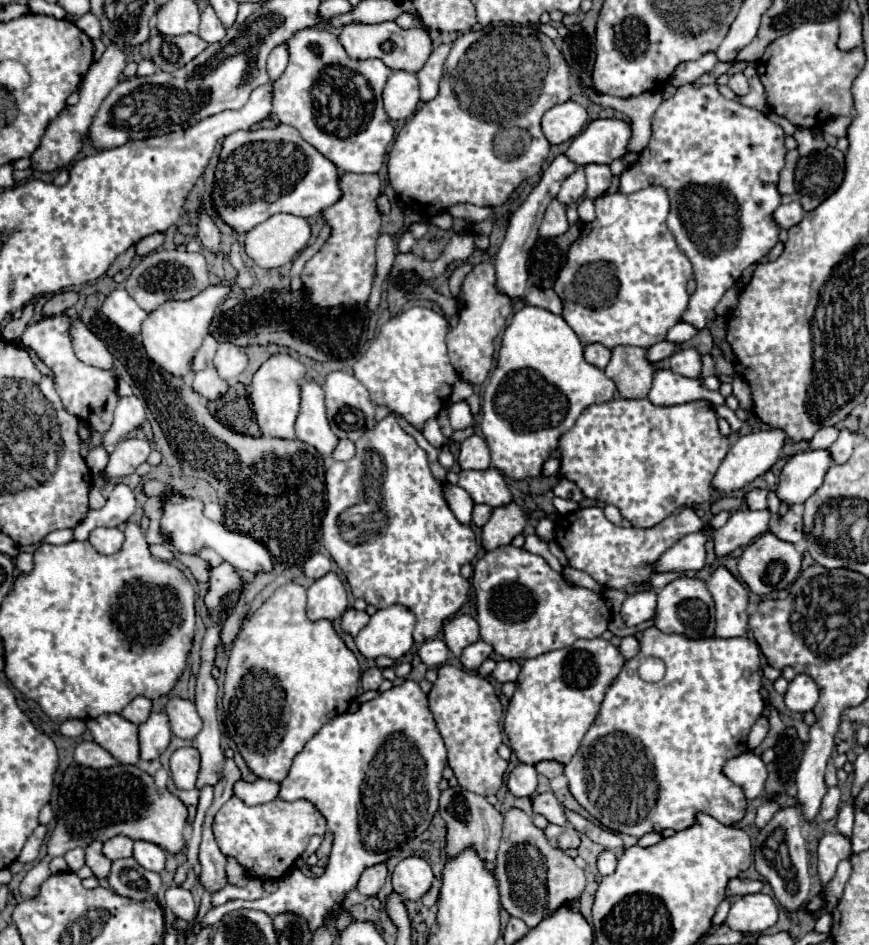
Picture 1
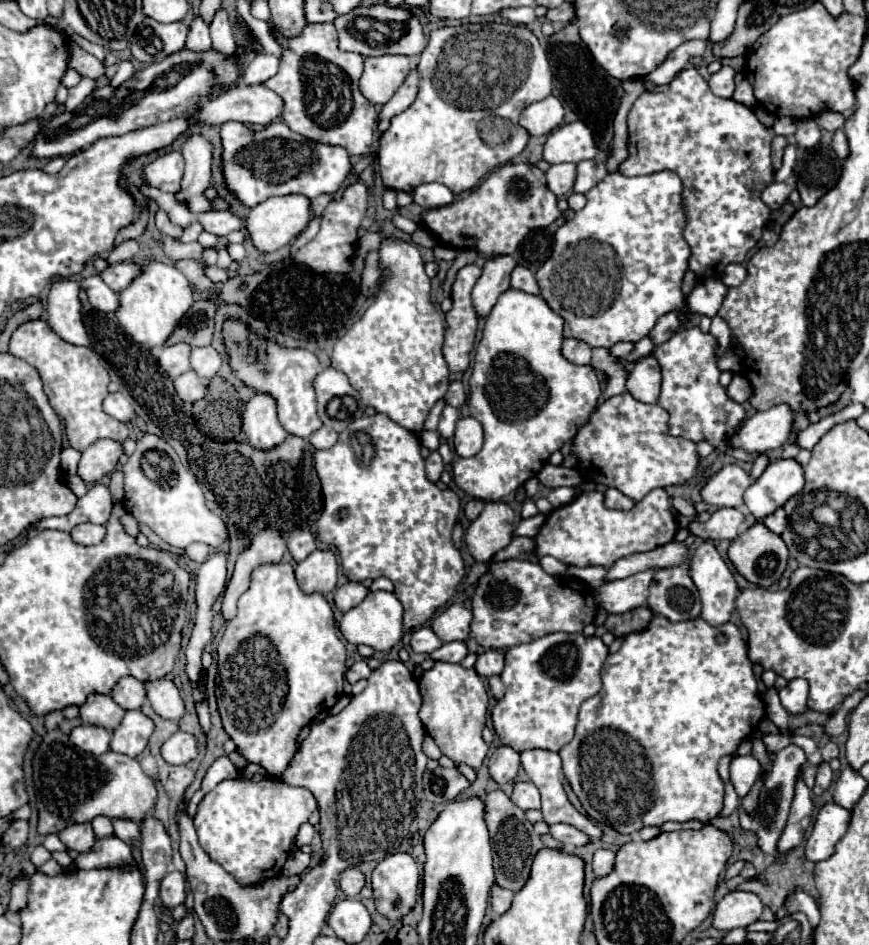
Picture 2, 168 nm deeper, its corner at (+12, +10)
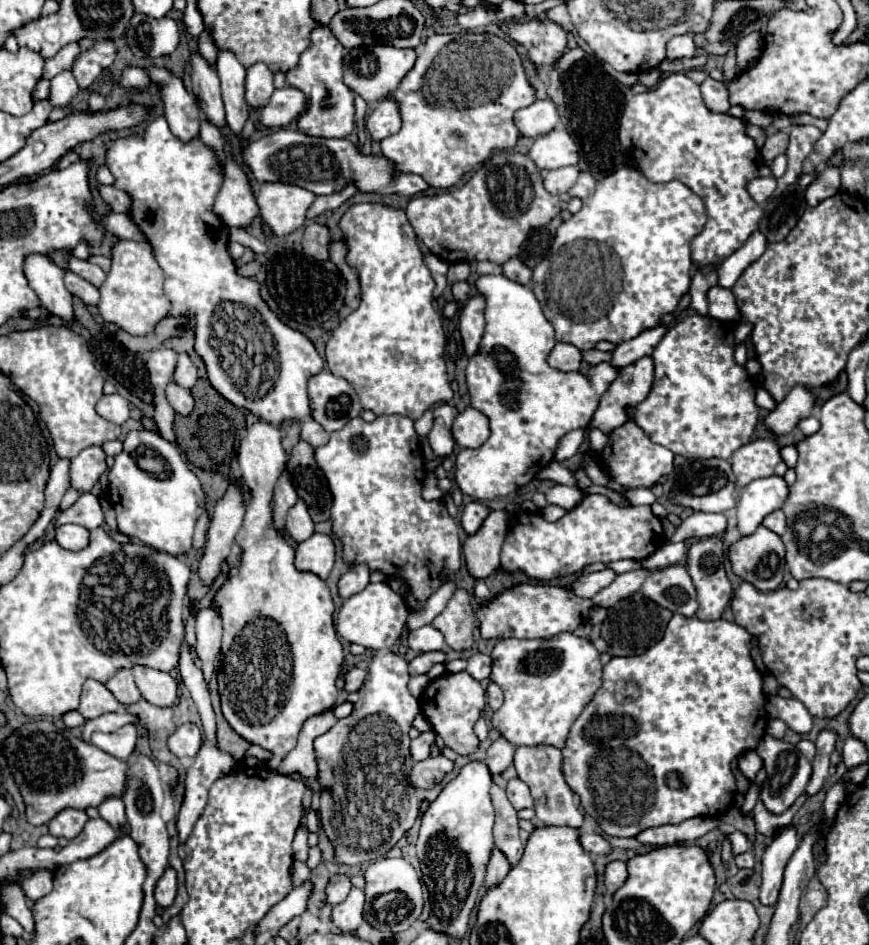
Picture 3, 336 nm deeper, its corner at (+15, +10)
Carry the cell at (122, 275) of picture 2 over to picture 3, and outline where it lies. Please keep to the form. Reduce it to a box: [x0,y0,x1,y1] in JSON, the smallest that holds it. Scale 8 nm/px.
[67,256,105,288]

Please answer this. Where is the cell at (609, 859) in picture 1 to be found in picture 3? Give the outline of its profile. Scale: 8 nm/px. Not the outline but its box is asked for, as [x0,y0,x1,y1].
[605,862,627,896]

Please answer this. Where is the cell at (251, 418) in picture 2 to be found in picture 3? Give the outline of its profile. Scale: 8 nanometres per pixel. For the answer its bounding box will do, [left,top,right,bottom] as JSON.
[213,422,343,770]

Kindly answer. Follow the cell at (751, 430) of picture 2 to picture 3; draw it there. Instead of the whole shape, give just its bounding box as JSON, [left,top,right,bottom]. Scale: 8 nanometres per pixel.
[765,386,817,436]

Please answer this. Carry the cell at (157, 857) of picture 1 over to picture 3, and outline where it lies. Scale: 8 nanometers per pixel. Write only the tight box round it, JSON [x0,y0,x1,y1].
[97,796,127,830]

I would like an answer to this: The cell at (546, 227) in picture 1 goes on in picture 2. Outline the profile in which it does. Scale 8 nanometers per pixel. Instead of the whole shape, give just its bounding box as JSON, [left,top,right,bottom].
[422,164,560,258]

